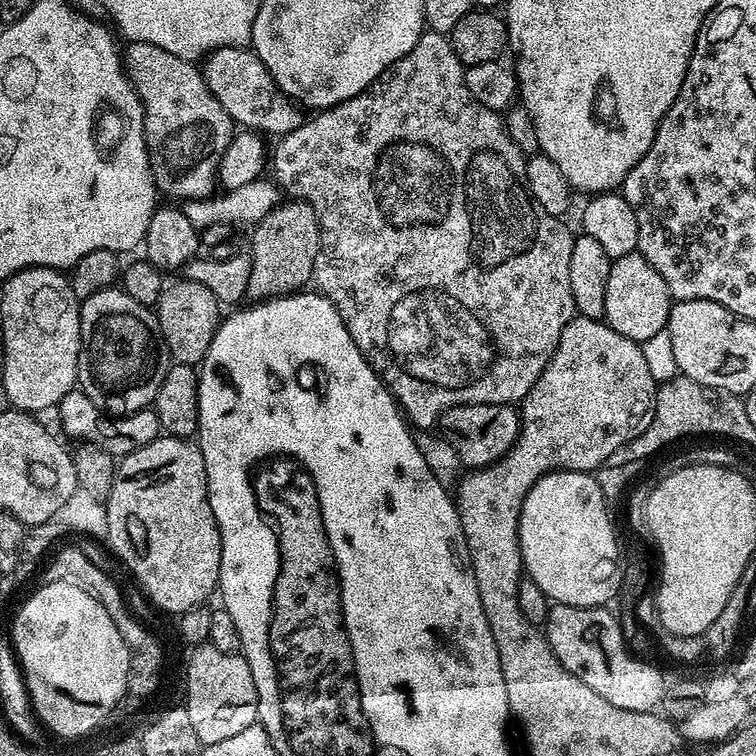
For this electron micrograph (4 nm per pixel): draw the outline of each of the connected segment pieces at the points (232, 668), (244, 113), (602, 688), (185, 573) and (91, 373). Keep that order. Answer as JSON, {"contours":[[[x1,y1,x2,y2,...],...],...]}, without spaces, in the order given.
{"contours":[[[210,643,195,645,188,656,188,701,186,707,190,723,197,732,201,745,223,742,234,734,257,723,258,694,254,674,240,652,223,652]],[[247,47,218,48,207,53,202,60,202,71,206,86,210,86,210,94,222,102,222,110,226,110,233,125,241,129,279,138,290,134,290,130,298,130,298,126,306,119,305,113,293,100,278,91,276,83,270,78,270,70,266,70,256,53]],[[553,603,548,609,548,618,542,625,542,631,548,637,548,645,550,650,554,650,558,662,562,662,562,666,566,666,566,670,574,674,574,678,582,678,582,682,586,682,586,686,590,686,594,694,602,694,602,698,606,698,610,706,635,712,653,711,663,701,666,679,654,665,628,653,628,648,624,645,624,629,620,627,617,613,608,611,607,607,583,608]],[[161,434,155,440,150,441,146,446,138,450,128,452,119,457,115,465,113,474,113,485,110,486,107,499,103,501,105,510,106,526,108,532,106,535,106,544,110,549,112,556,122,565,132,571,132,576,138,583,144,587,144,592,161,608,164,612,173,612,179,614,188,612,191,608,199,608,205,603,208,595,217,591,220,582,220,559,222,558,222,542,220,541,220,527,214,518,214,510,210,510,210,498,208,497,208,483,206,482,206,462,202,458,202,450,199,443,182,436,169,436]],[[119,286,100,289,97,293,90,294,89,297,80,300,80,357,78,358,76,379,79,391,84,392,90,398,90,402,94,402,94,406,98,406,101,412,112,416,129,416,132,412,140,412,143,408,149,407,155,401,158,386,162,386,162,378,166,378,169,367,168,348,160,333,155,311,149,305,134,302,134,298,130,298,130,294,126,294]]]}

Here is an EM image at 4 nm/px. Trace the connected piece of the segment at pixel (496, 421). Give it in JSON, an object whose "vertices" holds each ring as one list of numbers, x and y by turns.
{"vertices":[[459,404,445,410,438,421,439,427,444,427,443,435,449,444,455,448,461,465,465,469,475,470,487,468,489,464,497,464,504,455,512,449,520,433,520,414,511,404]]}

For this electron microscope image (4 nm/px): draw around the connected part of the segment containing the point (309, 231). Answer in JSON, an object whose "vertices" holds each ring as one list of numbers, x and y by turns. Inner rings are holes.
{"vertices":[[285,199,254,224,252,232,252,269,248,296,263,302,273,296,286,296,305,287,312,280,314,262,320,249,320,227,316,212,304,200]]}

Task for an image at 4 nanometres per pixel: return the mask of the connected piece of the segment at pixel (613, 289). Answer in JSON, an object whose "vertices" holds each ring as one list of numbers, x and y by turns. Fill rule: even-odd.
{"vertices":[[639,251,613,260,610,266,610,279,606,282,603,321,614,330,618,330,622,338,643,342,646,338,654,338,654,334,665,331,673,303,662,274,658,274,658,270,654,270,654,266,650,266,650,262,646,262,646,258,641,256]]}

